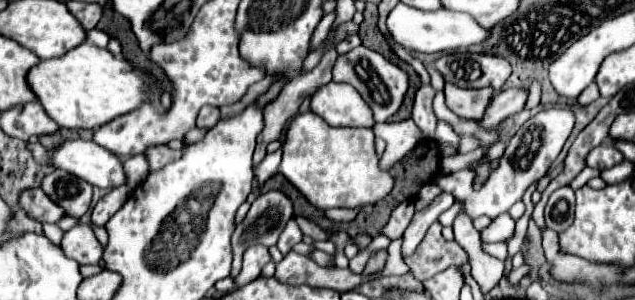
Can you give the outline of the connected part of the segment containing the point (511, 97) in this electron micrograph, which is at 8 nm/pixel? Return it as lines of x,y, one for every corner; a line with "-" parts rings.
508,88
502,90
494,96
494,100
490,102
490,108
486,108
486,116
480,122
480,126
492,128
496,124
500,124
504,118
508,118
510,114
522,112
528,100
528,90
526,88

